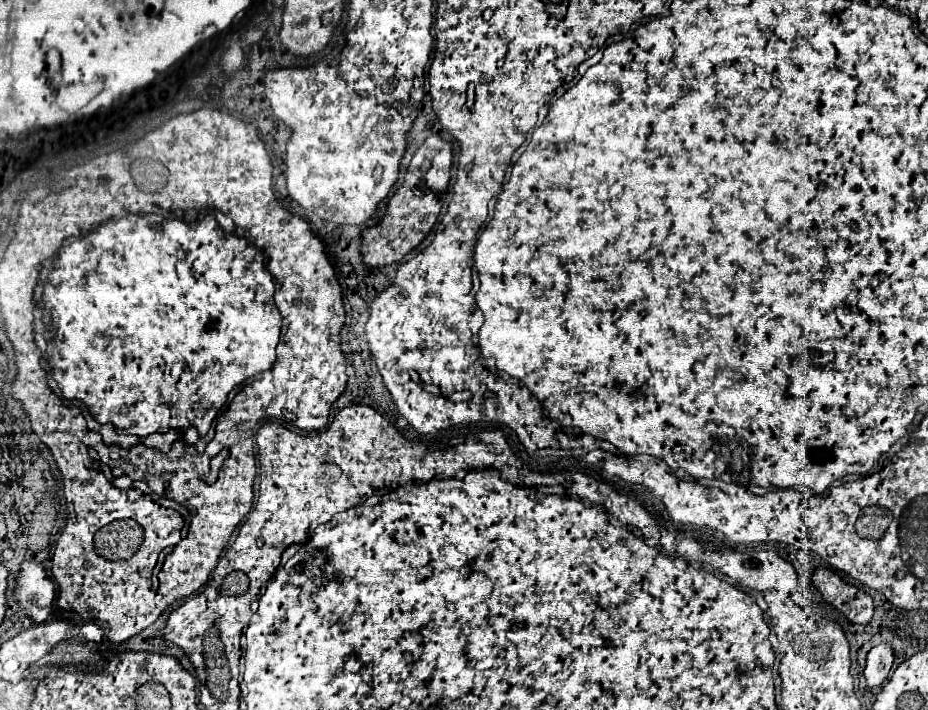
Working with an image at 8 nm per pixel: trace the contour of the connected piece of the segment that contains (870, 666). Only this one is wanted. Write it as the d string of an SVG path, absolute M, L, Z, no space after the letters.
M883 643L883 645L877 645L869 651L867 655L867 667L865 667L865 679L867 679L867 685L869 687L877 687L881 685L889 671L891 671L891 665L893 665L893 649L891 645Z

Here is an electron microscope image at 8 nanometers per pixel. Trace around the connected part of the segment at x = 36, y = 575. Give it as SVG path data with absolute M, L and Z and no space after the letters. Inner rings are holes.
M23 563L21 573L15 577L15 597L25 607L25 611L33 617L33 621L43 623L51 613L51 605L55 599L55 587L49 581L45 569L39 563Z

